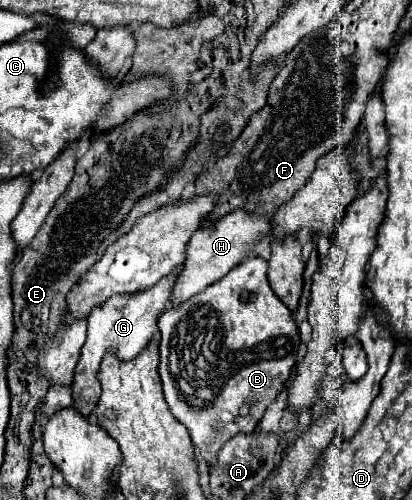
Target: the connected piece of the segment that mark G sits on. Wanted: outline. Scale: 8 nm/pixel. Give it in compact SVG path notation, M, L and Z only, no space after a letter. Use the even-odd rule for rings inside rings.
M179 272L171 274L169 278L159 280L155 288L149 288L147 292L135 292L135 296L115 296L115 300L107 300L103 308L93 308L89 314L89 328L87 328L87 342L81 350L81 360L75 370L73 378L73 406L83 414L89 416L93 408L99 402L99 378L97 370L107 350L113 350L121 360L135 358L151 340L153 332L157 330L157 318L167 310L167 300L171 296L171 284L175 284L175 276Z

